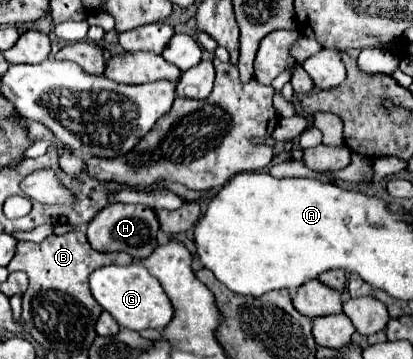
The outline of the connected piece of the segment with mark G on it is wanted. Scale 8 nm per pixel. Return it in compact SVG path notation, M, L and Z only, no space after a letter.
M138 261L132 265L120 267L120 265L108 265L102 269L96 269L90 275L90 291L94 299L118 321L120 327L142 331L142 329L162 329L172 321L174 309L170 305L170 299L166 297L160 281L152 277Z

